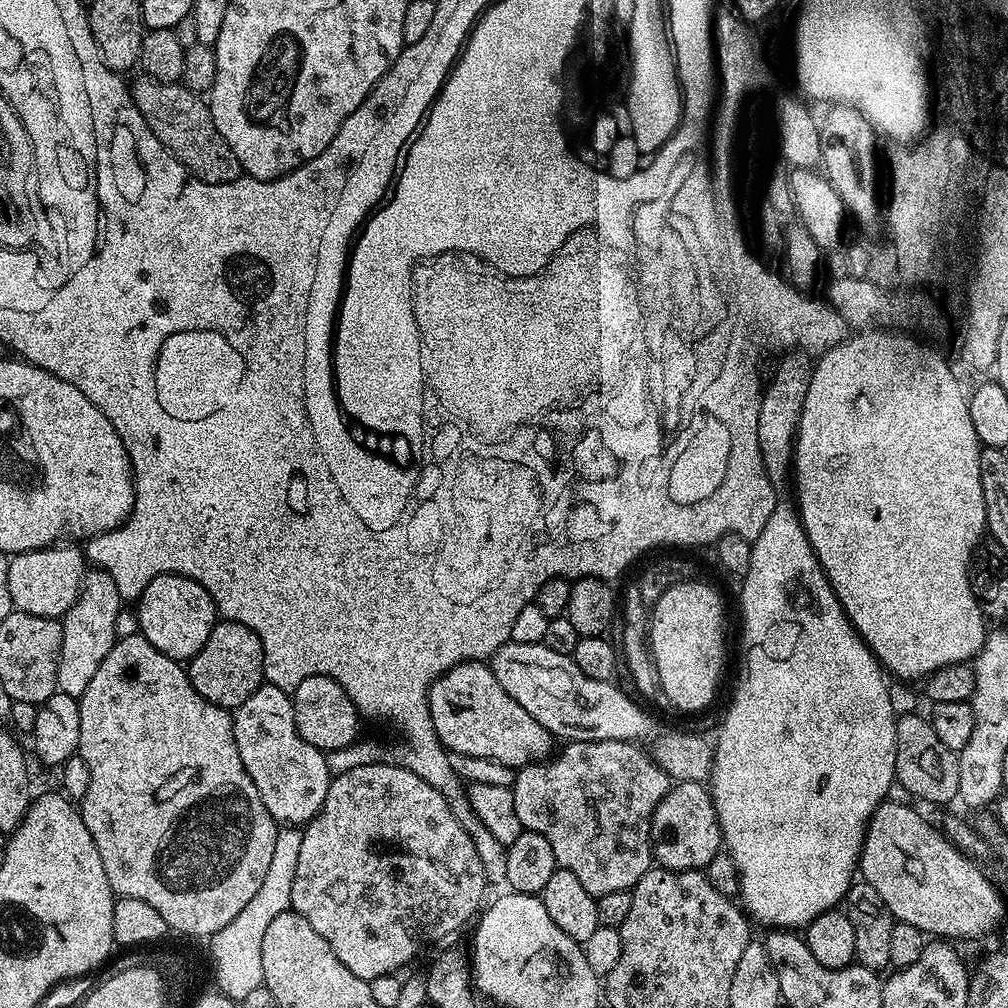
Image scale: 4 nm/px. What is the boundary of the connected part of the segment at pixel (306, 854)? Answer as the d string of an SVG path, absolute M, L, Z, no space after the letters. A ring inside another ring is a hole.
M373 762L354 766L354 770L346 770L333 775L326 802L320 808L319 814L308 821L300 837L298 871L294 874L291 906L291 911L302 914L302 918L306 918L306 922L310 922L310 926L314 926L315 932L322 934L322 938L326 938L326 942L330 942L330 950L334 950L334 954L338 954L338 962L342 962L342 966L346 966L346 970L350 970L350 974L358 974L358 978L369 982L377 982L376 980L382 979L383 976L388 976L391 972L406 967L419 954L423 944L428 944L431 940L440 940L443 936L458 931L468 919L471 921L485 903L484 884L486 885L482 858L478 858L478 850L474 850L474 842L470 838L470 834L458 822L447 798L438 794L438 790L434 790L434 786L430 786L430 782L422 782L422 778L418 778L418 774L414 774L409 768L403 768L400 763L380 763Z

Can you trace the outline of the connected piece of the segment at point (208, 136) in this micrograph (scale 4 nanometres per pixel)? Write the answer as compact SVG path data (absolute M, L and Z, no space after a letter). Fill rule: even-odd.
M151 78L131 81L130 91L134 106L142 114L148 129L170 150L178 162L188 169L191 176L197 176L207 184L225 184L234 182L242 175L238 158L234 158L234 150L218 134L218 126L214 126L214 118L210 114L205 97L191 92L183 83L163 84Z

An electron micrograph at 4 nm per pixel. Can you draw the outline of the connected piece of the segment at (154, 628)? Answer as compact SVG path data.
M162 574L151 580L146 590L142 590L135 608L136 616L140 619L139 635L144 636L159 652L166 654L171 660L181 662L191 660L194 654L198 654L198 650L202 650L202 646L206 646L206 638L210 638L210 630L218 623L216 603L210 598L208 591L198 586L198 582L178 574Z

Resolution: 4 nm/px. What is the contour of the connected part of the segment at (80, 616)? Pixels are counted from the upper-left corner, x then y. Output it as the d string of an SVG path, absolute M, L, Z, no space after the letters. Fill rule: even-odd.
M92 570L84 577L80 593L70 606L70 610L62 618L62 650L58 662L58 672L93 672L96 673L102 658L110 654L116 644L116 619L120 616L122 601L118 594L118 586L114 586L114 578L108 572Z

